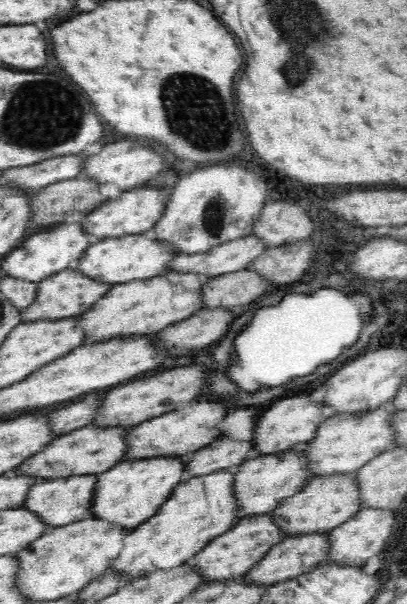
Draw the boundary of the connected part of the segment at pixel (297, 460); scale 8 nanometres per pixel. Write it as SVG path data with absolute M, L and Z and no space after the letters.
M302 447L279 455L250 456L234 468L232 480L232 503L238 518L268 515L278 506L280 500L296 494L306 484L307 471L304 469Z

